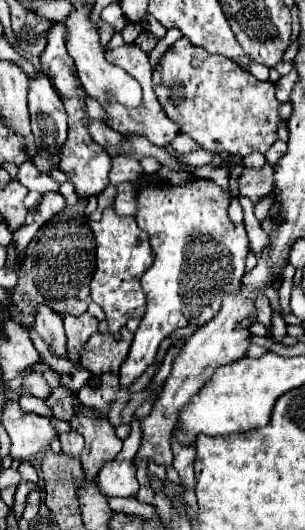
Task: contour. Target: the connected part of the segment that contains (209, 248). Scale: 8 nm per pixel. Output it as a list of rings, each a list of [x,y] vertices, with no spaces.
[[[196,179],[190,185],[184,185],[184,187],[172,185],[170,189],[164,189],[164,183],[160,185],[148,185],[144,181],[140,183],[136,223],[140,229],[148,233],[150,245],[156,257],[154,257],[152,267],[142,275],[142,289],[146,293],[148,307],[146,307],[146,315],[140,321],[138,331],[134,333],[130,353],[120,369],[120,389],[108,409],[110,425],[118,427],[122,423],[122,411],[132,397],[130,387],[154,363],[160,343],[180,327],[188,327],[188,325],[200,327],[208,323],[220,311],[220,303],[226,293],[228,295],[240,293],[248,237],[246,237],[244,225],[234,225],[228,219],[228,205],[230,205],[230,195],[224,189],[220,189],[216,183],[212,183],[210,179]]]

